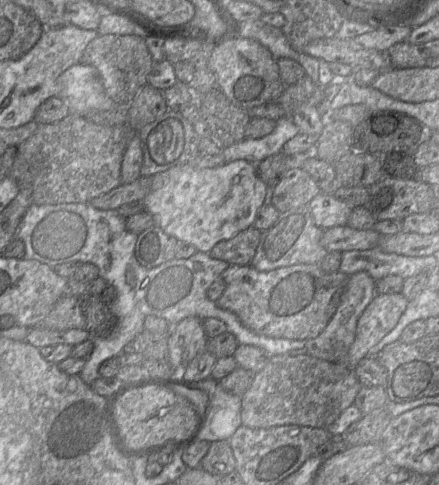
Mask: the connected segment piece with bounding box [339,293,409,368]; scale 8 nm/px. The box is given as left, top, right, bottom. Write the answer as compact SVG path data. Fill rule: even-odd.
M377 293L358 319L355 339L345 356L345 363L339 364L355 368L368 355L369 350L396 326L408 302L402 293Z

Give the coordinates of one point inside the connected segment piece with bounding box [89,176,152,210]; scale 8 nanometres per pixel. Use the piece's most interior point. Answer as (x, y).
(136, 191)

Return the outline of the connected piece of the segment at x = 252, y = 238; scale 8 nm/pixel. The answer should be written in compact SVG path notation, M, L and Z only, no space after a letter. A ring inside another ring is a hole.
M251 226L232 238L218 242L209 254L230 265L249 265L256 254L261 231Z

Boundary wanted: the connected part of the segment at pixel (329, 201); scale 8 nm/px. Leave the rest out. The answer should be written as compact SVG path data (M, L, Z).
M319 193L308 204L314 223L323 230L347 225L354 207L332 194Z

